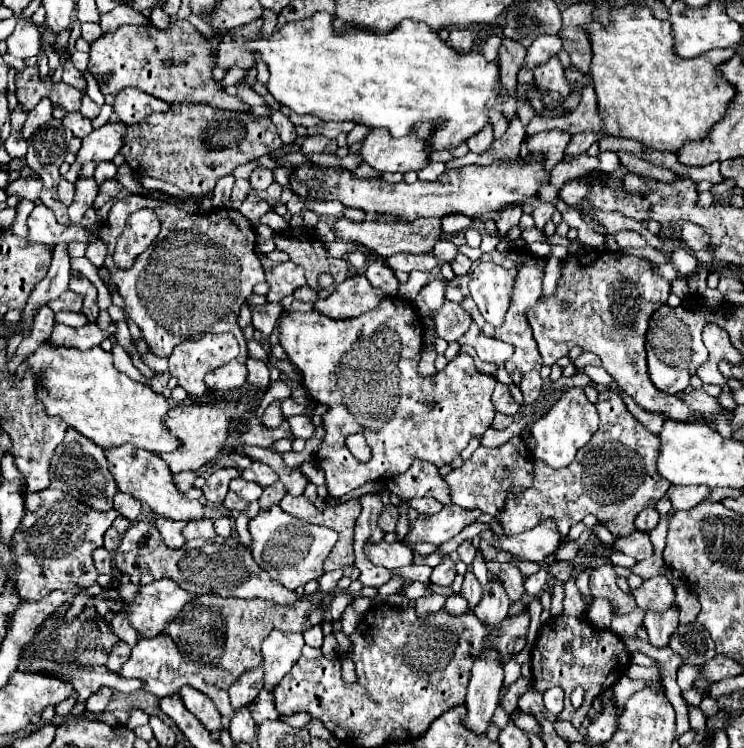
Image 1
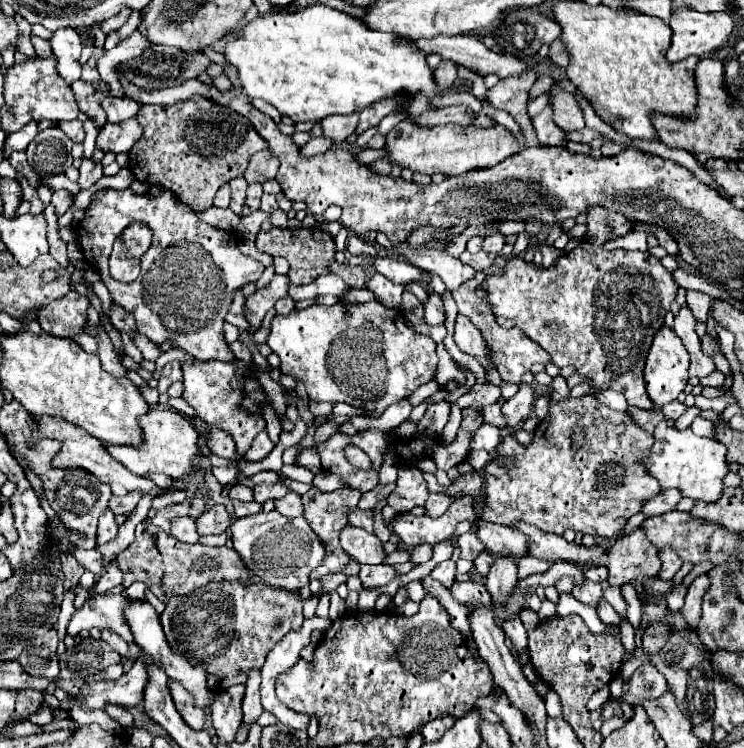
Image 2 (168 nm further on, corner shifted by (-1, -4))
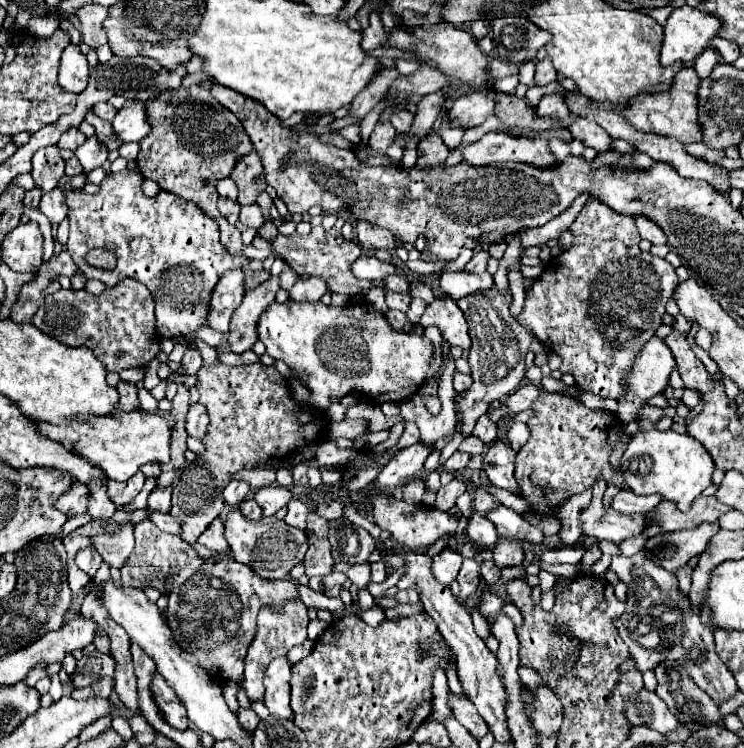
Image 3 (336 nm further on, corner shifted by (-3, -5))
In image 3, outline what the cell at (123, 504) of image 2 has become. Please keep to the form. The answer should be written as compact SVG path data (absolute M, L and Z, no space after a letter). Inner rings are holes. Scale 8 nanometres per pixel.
M138 471L132 479L128 479L126 483L118 483L118 481L108 481L106 487L108 487L108 497L118 505L128 505L130 501L134 501L134 497L138 495L140 487L144 487L144 473Z

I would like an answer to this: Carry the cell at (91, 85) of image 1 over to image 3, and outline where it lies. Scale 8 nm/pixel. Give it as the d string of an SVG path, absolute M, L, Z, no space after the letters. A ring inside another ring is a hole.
M68 45L62 53L58 85L70 93L82 93L88 85L88 77L90 77L90 69L86 57L80 53L76 45Z

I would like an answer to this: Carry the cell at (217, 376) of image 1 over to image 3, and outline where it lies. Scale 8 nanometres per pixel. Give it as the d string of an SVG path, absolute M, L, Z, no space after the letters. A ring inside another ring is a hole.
M128 169L118 171L118 175L110 173L96 195L62 185L70 221L70 239L66 243L68 253L86 279L116 285L118 281L132 277L144 283L156 301L158 335L174 337L192 333L202 327L206 319L208 301L218 279L228 269L246 267L248 259L230 255L222 247L216 221L204 215L196 203L188 203L168 191L160 191L156 197L146 197L140 185L142 177ZM96 247L118 255L114 271L98 271L84 261L86 253Z

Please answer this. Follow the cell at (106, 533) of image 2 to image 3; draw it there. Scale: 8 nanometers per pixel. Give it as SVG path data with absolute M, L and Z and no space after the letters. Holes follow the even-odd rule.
M106 479L100 483L84 483L92 491L92 499L88 499L88 515L98 521L108 521L116 513L116 505L106 495Z

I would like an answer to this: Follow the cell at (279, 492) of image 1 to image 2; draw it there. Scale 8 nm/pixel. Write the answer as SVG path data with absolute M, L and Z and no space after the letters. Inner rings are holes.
M288 492L284 498L278 498L276 502L276 510L284 516L302 516L302 500L300 500L300 494L296 492Z

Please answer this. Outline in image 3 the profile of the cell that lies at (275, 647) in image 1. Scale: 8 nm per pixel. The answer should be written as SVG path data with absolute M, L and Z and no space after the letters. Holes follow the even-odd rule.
M286 657L274 659L264 677L264 705L268 707L270 715L290 719L292 709L290 709L290 663Z

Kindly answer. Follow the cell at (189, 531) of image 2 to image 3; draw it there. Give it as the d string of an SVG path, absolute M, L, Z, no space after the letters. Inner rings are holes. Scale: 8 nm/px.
M150 513L148 519L150 519L152 523L156 523L156 527L158 527L160 531L172 533L172 535L180 535L180 523L178 523L178 519L174 519L172 515L168 515L168 513Z

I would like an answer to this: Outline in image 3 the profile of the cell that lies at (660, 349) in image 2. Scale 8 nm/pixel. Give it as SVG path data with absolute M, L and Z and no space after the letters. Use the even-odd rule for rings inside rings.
M652 337L642 349L640 349L640 355L636 357L636 361L632 363L632 371L622 379L622 387L626 387L626 395L620 397L618 401L618 411L616 411L616 416L618 419L624 423L630 423L634 421L636 417L636 411L640 407L644 407L646 399L662 393L664 387L668 387L668 377L670 377L670 371L676 367L674 363L674 357L670 353L670 349L664 345L662 339L658 337Z

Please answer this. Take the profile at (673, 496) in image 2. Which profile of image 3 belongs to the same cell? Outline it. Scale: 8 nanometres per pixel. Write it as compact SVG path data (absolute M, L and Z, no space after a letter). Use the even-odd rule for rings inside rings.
M620 489L612 499L612 507L622 513L648 513L648 507L654 509L660 503L660 495L634 495L632 491Z

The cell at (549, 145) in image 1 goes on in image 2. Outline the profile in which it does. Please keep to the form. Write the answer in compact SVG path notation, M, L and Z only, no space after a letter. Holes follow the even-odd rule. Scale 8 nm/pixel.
M546 106L534 120L532 126L536 130L536 138L540 146L566 146L566 132L562 132L554 120L552 120L552 110Z

